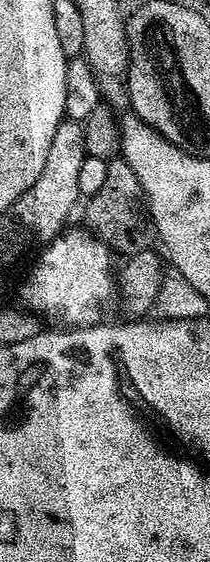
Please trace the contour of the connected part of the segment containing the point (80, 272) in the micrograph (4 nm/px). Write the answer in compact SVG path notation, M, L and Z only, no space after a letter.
M67 228L53 241L45 246L38 254L38 262L30 269L26 282L22 285L22 301L31 314L41 315L43 318L55 317L66 327L85 327L97 325L103 320L102 312L106 304L116 297L116 273L110 270L111 246L102 237L95 235L89 228Z

